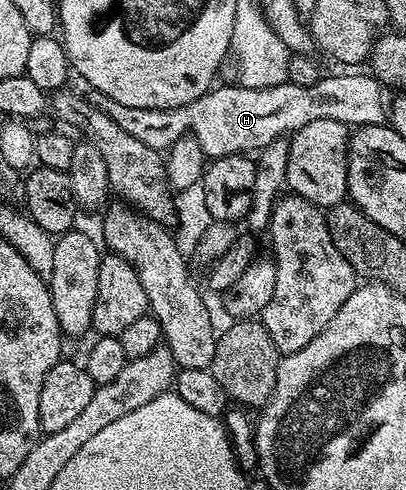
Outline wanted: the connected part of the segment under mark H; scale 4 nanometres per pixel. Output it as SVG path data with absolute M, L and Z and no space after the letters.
M356 70L345 71L345 76L321 75L314 86L279 84L269 88L239 88L237 84L225 83L224 88L213 86L203 92L194 102L177 108L139 108L122 106L97 88L88 88L86 100L91 107L106 114L115 123L158 153L167 153L172 144L190 135L201 144L205 157L238 156L252 154L285 134L297 132L315 120L330 118L345 126L383 124L388 119L390 107L385 85L375 76L359 76Z

